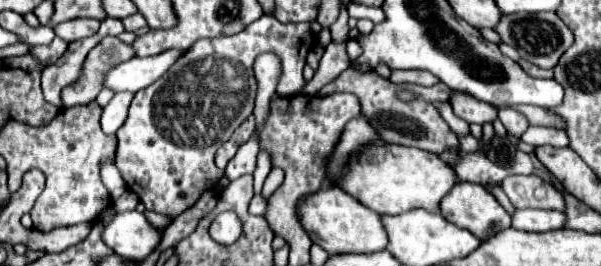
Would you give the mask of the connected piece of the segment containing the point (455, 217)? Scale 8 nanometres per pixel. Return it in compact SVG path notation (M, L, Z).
M459 182L439 204L441 216L451 224L473 232L479 238L487 238L491 226L499 230L511 226L509 214L503 206L487 192L485 186L473 182Z

